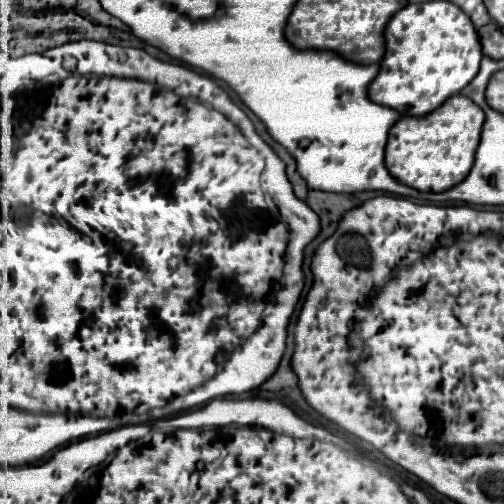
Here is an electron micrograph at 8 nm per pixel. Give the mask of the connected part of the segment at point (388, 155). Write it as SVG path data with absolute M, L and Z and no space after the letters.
M463 94L447 98L437 110L425 116L403 116L391 130L385 148L385 166L401 184L423 192L443 192L459 184L471 170L475 150L485 122L483 110Z

